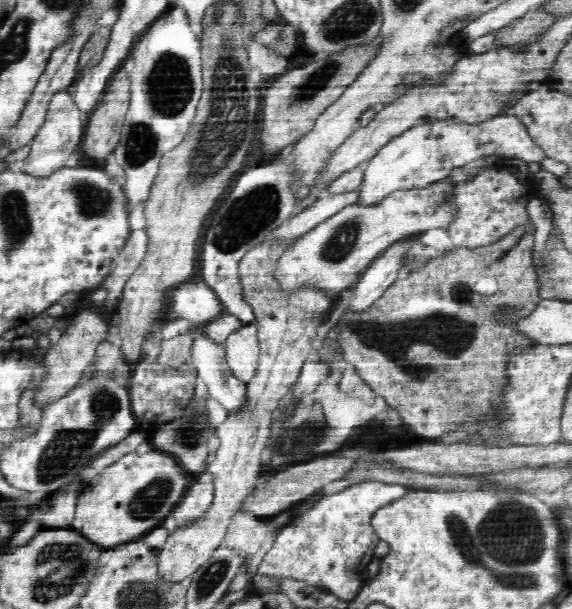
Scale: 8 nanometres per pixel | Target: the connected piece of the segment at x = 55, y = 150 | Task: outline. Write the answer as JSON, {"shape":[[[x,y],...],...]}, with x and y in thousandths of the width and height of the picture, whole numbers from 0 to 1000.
{"shape":[[[126,148],[103,149],[93,154],[86,167],[80,194],[68,213],[56,227],[54,248],[28,278],[44,281],[54,287],[86,287],[91,281],[114,274],[114,266],[135,246],[142,243],[145,218],[152,210],[157,186],[136,179]]]}

